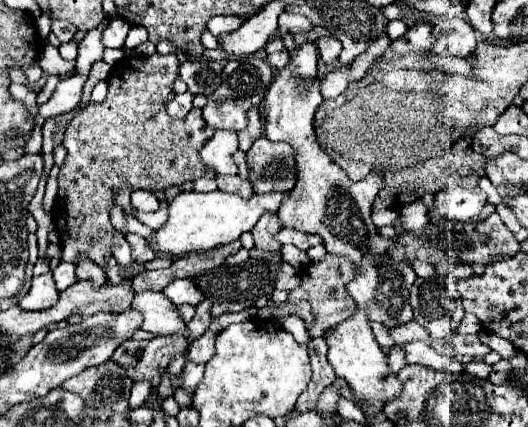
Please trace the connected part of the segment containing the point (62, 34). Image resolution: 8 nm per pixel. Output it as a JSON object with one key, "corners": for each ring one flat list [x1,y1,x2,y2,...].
{"corners":[[52,20,52,32,58,36,60,42,70,42,72,36,76,34,76,26,68,20]]}

